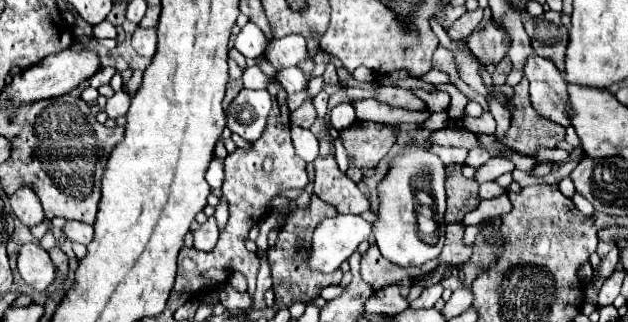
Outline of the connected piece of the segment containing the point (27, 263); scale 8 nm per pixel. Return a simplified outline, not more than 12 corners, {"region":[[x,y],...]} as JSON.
{"region":[[35,243],[19,247],[23,281],[45,291],[55,281],[49,253]]}

